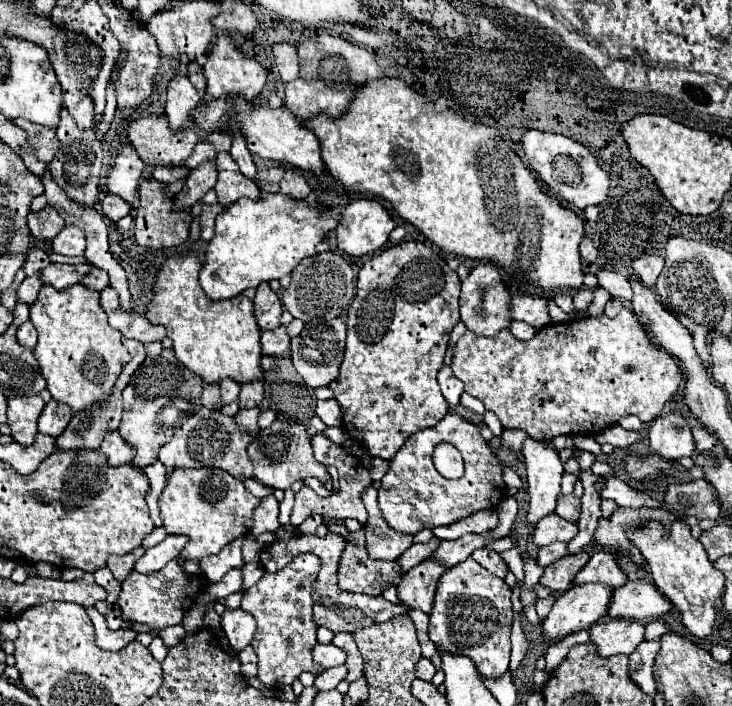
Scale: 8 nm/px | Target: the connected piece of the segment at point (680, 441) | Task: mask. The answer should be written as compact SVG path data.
M678 412L658 416L648 428L648 438L652 450L664 456L666 460L680 460L684 456L692 456L694 452L694 438L690 424Z

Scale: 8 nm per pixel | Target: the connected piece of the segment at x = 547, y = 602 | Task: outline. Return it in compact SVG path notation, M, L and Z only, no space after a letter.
M552 592L548 598L544 598L544 600L538 600L536 602L536 610L538 610L538 616L540 616L540 620L544 620L546 616L548 616L548 612L550 612L550 608L552 608L552 604L558 600L558 594L556 592Z

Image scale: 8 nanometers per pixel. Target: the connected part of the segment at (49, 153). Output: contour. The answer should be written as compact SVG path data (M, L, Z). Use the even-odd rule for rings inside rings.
M16 118L14 124L20 126L20 128L24 128L24 130L28 132L28 142L30 142L30 146L36 150L38 158L48 164L48 162L54 158L56 150L60 148L60 142L58 142L58 138L56 138L56 134L54 134L54 128L38 126L38 124L20 120L20 118Z

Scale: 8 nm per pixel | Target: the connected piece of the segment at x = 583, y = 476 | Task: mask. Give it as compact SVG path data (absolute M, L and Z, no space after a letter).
M592 470L580 472L580 482L584 484L584 496L582 496L582 512L578 520L578 534L574 540L568 542L570 554L582 552L582 548L594 538L594 530L598 528L598 522L602 518L600 514L600 492L596 490L596 484L602 482L602 476L596 476Z

